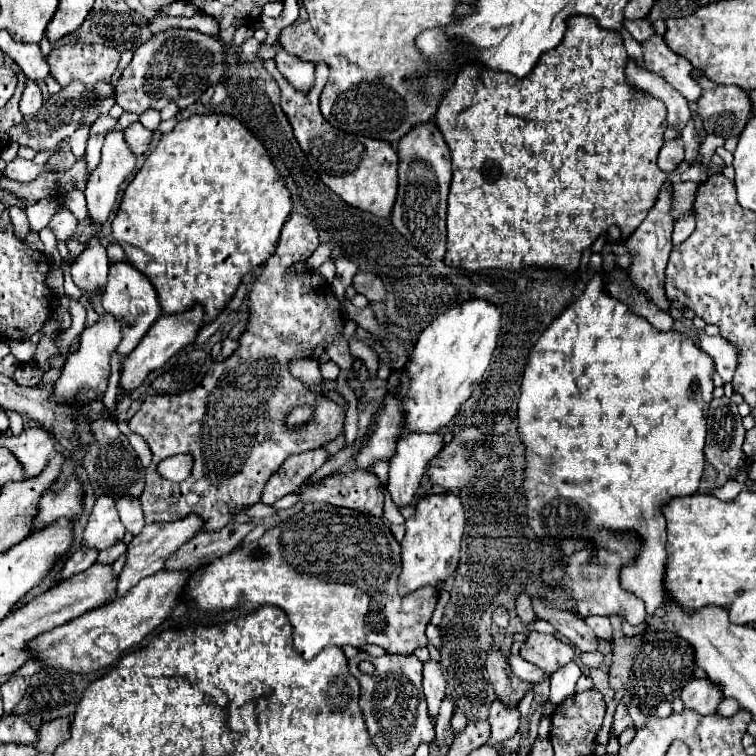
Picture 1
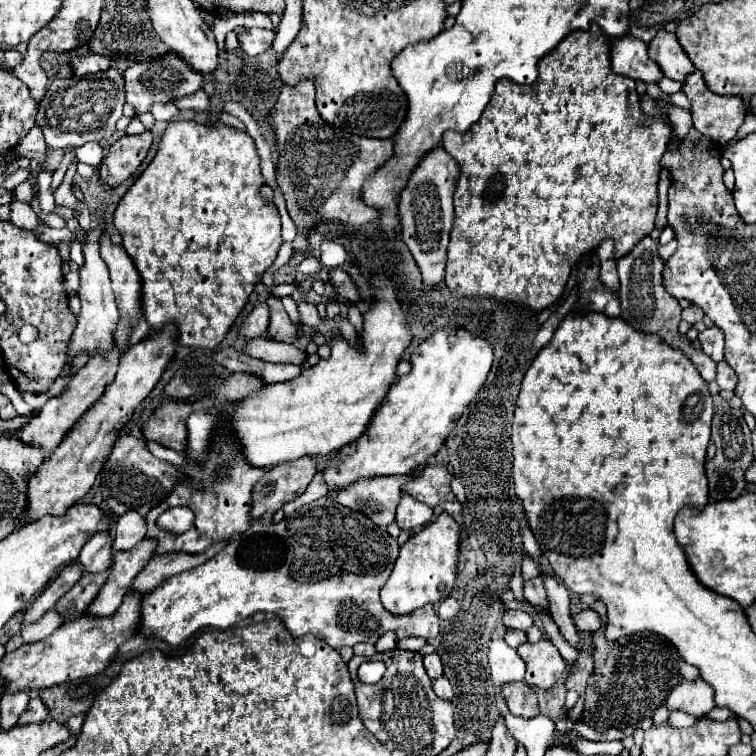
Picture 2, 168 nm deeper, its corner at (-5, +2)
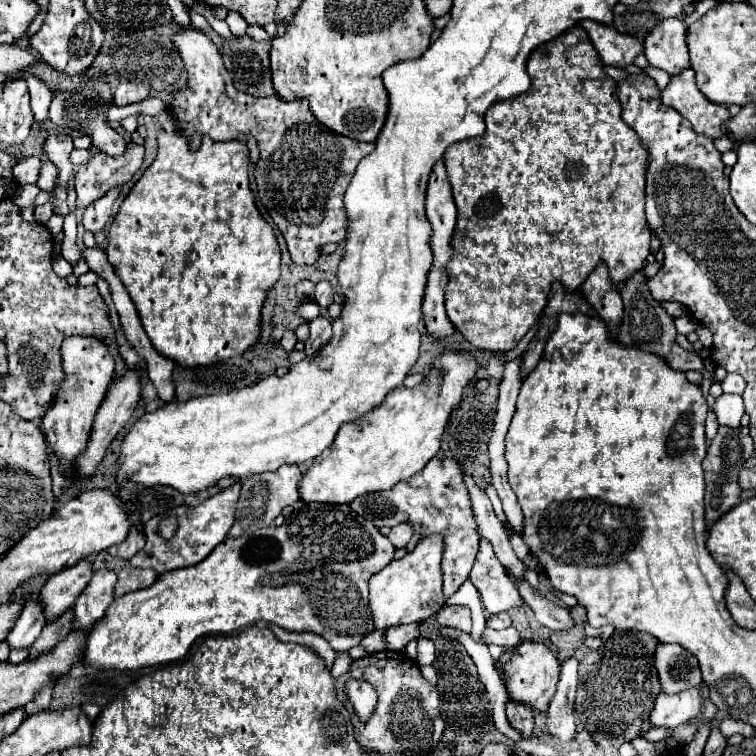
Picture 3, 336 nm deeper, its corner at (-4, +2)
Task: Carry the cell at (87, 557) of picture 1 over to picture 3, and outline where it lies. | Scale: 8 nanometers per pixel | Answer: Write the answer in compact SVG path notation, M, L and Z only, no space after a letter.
M33 597L33 601L29 605L25 605L19 621L13 625L13 629L9 631L5 643L11 649L29 649L33 645L33 641L39 637L39 633L45 627L45 619L39 607L39 599Z

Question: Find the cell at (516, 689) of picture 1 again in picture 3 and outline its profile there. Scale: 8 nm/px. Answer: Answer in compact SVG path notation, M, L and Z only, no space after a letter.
M513 701L507 703L507 719L509 725L519 731L523 737L533 735L533 711L527 709L527 705L515 705Z

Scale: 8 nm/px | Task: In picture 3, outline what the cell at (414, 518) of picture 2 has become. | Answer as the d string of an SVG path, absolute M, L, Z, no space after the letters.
M395 525L391 531L389 531L389 541L393 543L395 549L405 549L405 545L409 543L413 535L413 529L409 529L409 525Z

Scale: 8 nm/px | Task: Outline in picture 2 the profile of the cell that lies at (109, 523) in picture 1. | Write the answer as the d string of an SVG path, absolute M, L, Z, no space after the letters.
M108 531L94 533L86 545L82 547L82 553L78 561L84 565L84 573L98 573L106 571L114 561L114 549L112 549L112 537Z

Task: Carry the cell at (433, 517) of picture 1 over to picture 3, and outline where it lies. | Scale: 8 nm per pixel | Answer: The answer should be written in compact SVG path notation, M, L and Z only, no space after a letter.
M423 537L415 551L399 561L391 561L369 579L369 607L375 629L401 623L431 623L431 617L445 605L439 567L441 553L441 537Z

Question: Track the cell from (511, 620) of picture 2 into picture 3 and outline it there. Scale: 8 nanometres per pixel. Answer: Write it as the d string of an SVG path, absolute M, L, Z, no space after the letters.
M507 611L495 613L495 615L491 615L491 617L487 619L487 625L489 625L491 629L507 629L507 627L511 627L511 617L509 617Z

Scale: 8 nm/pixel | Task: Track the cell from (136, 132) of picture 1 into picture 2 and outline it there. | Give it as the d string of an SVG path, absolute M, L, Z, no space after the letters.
M144 131L140 135L124 135L110 145L108 155L98 167L98 177L106 187L116 187L126 181L138 165L144 161L152 145L152 133Z

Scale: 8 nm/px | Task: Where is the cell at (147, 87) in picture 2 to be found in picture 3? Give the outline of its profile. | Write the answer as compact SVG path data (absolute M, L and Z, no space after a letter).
M119 83L119 87L115 89L113 95L113 103L119 107L131 105L131 103L139 103L143 99L149 97L149 89L143 85L135 85L135 83Z

